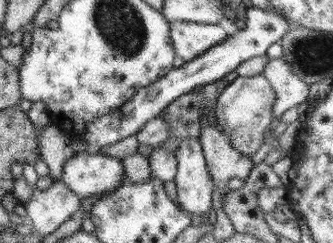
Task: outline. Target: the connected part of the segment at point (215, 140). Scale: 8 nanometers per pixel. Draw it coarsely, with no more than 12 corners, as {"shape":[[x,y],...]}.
{"shape":[[213,120],[200,121],[199,139],[222,200],[230,179],[245,180],[254,167]]}

